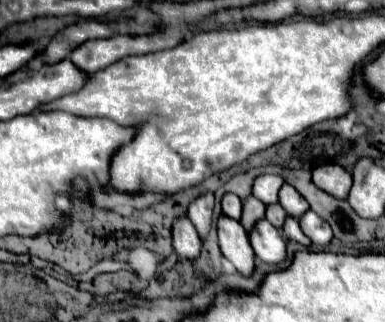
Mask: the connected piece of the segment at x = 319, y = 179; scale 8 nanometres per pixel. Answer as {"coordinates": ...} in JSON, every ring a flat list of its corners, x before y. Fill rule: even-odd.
{"coordinates":[[325,163,313,169,313,183,333,197,347,197,351,189,351,173,337,163]]}

